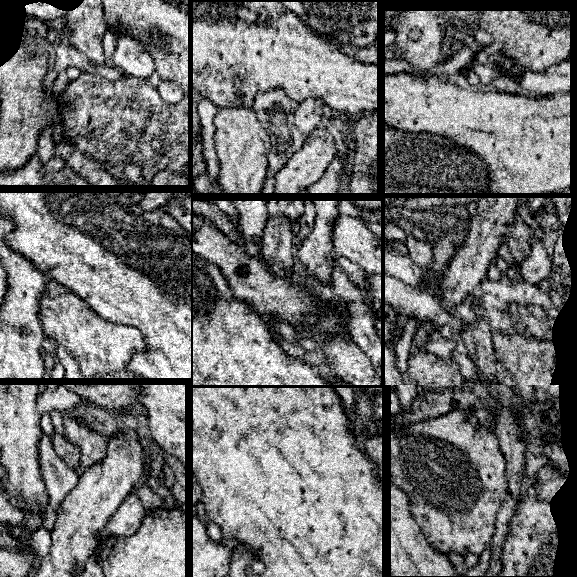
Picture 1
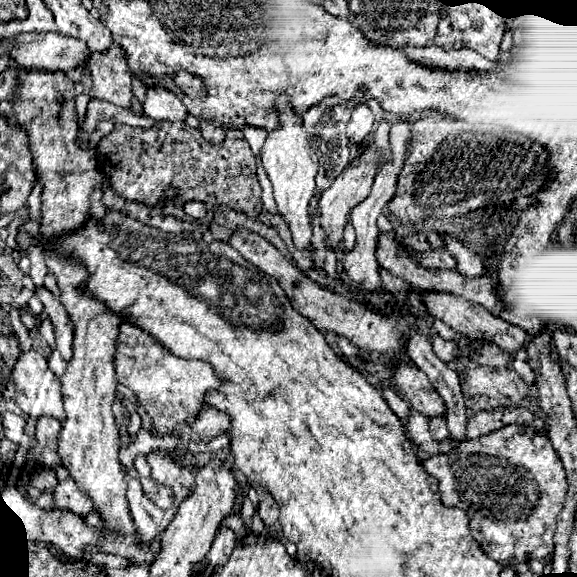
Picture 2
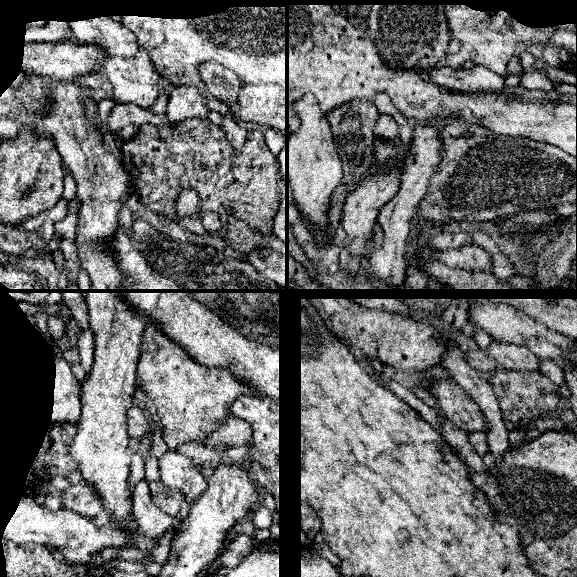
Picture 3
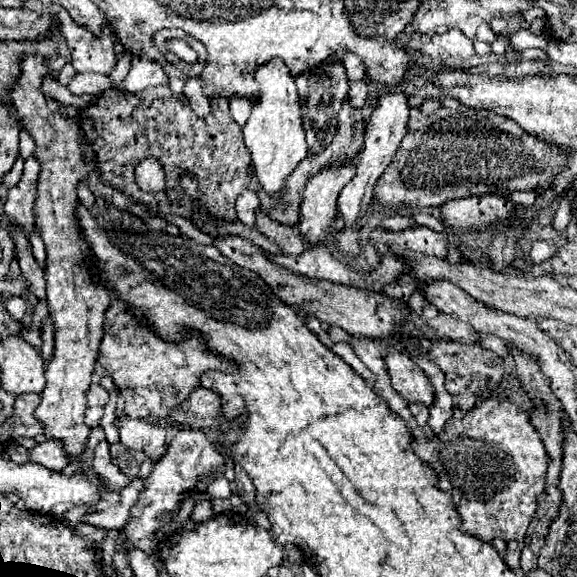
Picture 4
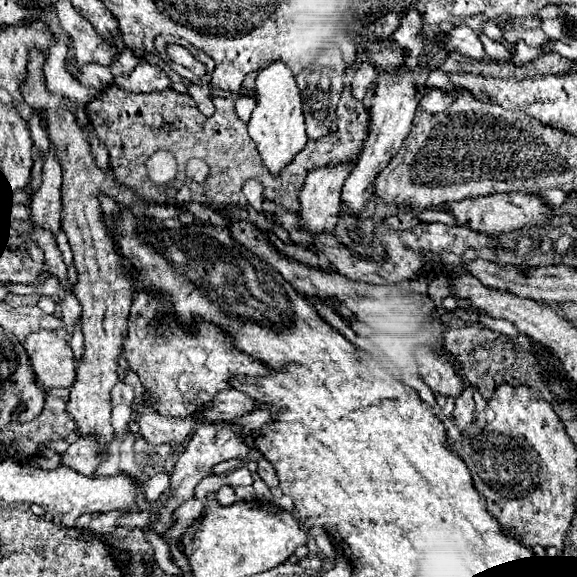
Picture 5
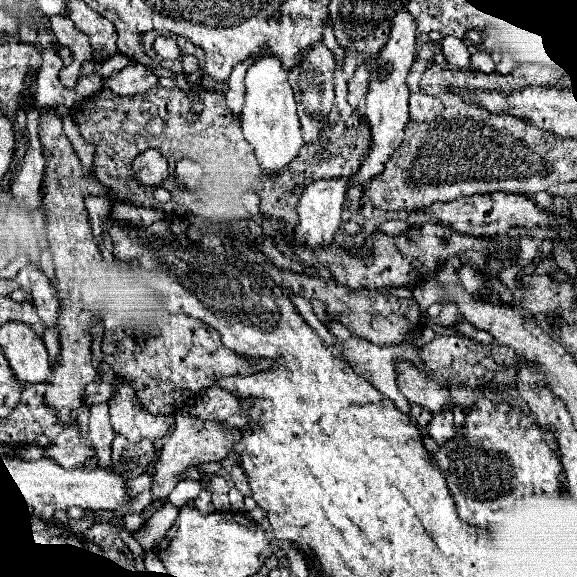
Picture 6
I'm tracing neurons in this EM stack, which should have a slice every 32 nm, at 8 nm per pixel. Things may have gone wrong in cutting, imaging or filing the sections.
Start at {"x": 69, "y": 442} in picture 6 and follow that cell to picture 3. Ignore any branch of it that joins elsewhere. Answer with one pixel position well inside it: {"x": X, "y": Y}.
{"x": 80, "y": 497}

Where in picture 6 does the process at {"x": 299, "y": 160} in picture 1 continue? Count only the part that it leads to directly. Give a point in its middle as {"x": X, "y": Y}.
{"x": 320, "y": 211}

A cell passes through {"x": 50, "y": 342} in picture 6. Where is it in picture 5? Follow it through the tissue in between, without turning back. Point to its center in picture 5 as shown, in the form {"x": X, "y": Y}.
{"x": 77, "y": 343}

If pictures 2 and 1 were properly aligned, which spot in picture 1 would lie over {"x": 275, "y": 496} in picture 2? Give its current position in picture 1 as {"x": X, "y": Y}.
{"x": 199, "y": 476}

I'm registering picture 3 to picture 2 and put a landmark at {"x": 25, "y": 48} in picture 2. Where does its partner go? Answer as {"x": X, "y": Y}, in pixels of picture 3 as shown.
{"x": 43, "y": 57}

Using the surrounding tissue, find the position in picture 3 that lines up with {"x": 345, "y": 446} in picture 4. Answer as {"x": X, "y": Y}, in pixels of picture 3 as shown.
{"x": 408, "y": 480}

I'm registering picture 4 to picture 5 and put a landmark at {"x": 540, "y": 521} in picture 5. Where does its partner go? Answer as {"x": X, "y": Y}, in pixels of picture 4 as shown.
{"x": 505, "y": 516}

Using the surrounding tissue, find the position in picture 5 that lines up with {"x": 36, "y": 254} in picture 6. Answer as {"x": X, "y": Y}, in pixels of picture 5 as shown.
{"x": 63, "y": 266}

